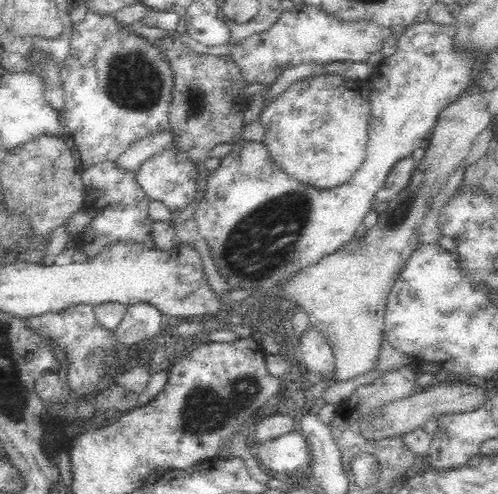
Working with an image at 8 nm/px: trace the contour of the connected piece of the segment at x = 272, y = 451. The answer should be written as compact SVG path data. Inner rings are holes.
M298 429L254 444L261 468L272 476L289 478L309 468L308 444Z

